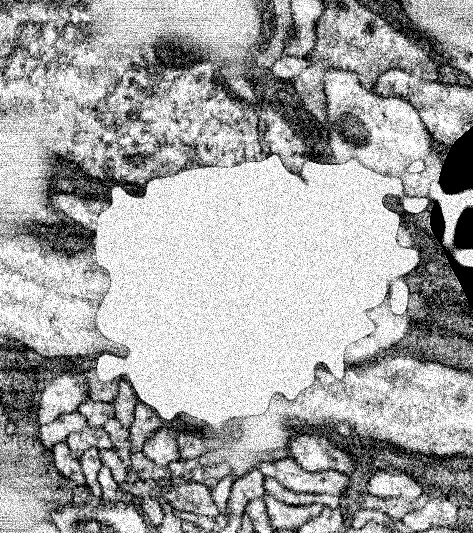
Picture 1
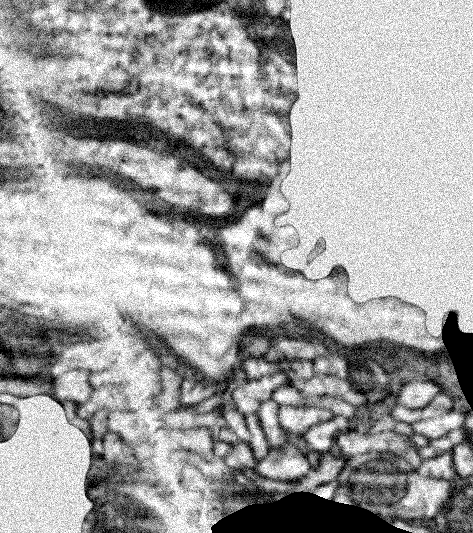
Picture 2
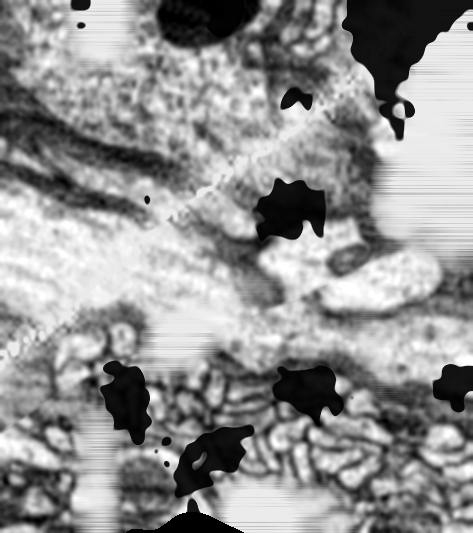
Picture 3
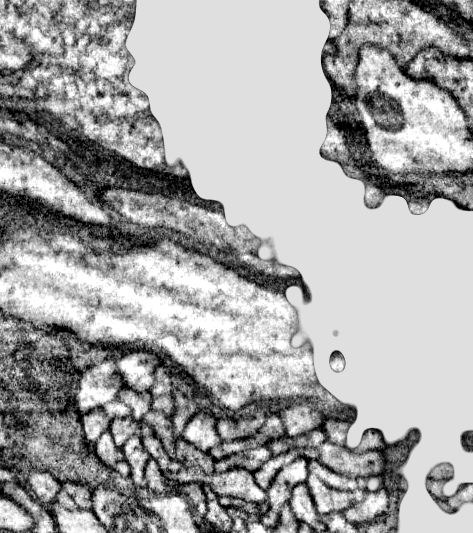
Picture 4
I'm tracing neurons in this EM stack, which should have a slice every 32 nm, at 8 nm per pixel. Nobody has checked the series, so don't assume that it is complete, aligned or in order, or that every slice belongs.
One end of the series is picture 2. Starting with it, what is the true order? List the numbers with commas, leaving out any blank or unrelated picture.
2, 3, 1, 4

